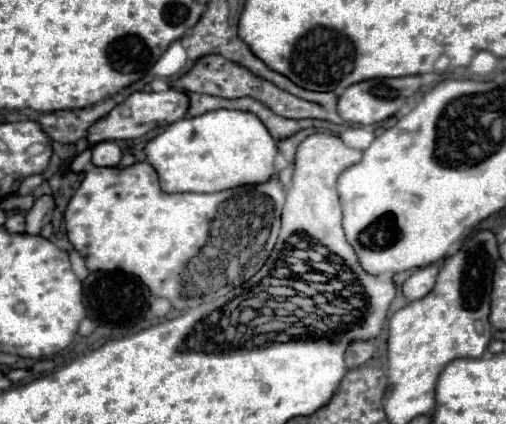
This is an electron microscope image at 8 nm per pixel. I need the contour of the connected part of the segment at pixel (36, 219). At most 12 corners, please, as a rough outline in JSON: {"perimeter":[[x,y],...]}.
{"perimeter":[[40,197],[26,215],[26,233],[38,235],[54,213],[54,199]]}

